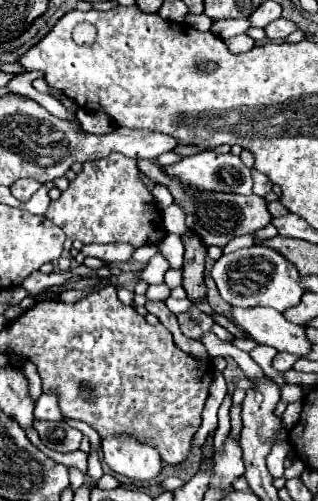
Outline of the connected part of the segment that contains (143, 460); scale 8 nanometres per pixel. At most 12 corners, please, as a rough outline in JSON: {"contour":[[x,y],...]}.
{"contour":[[130,435],[102,439],[106,465],[134,481],[162,469],[158,451]]}

